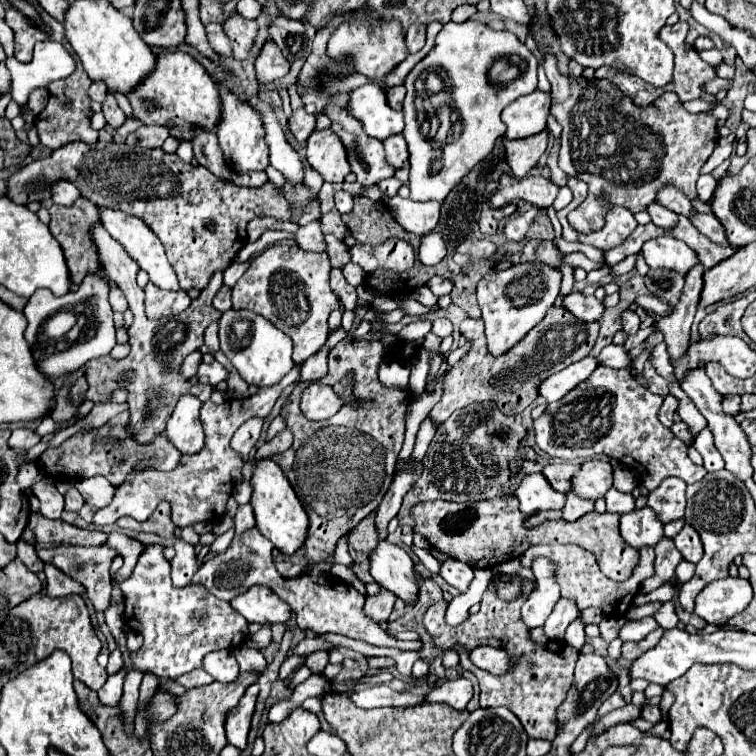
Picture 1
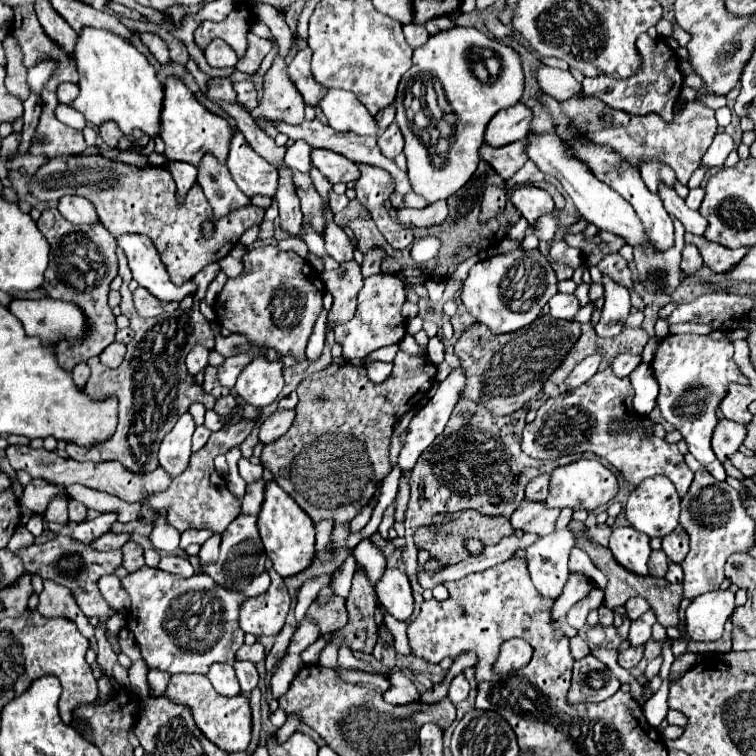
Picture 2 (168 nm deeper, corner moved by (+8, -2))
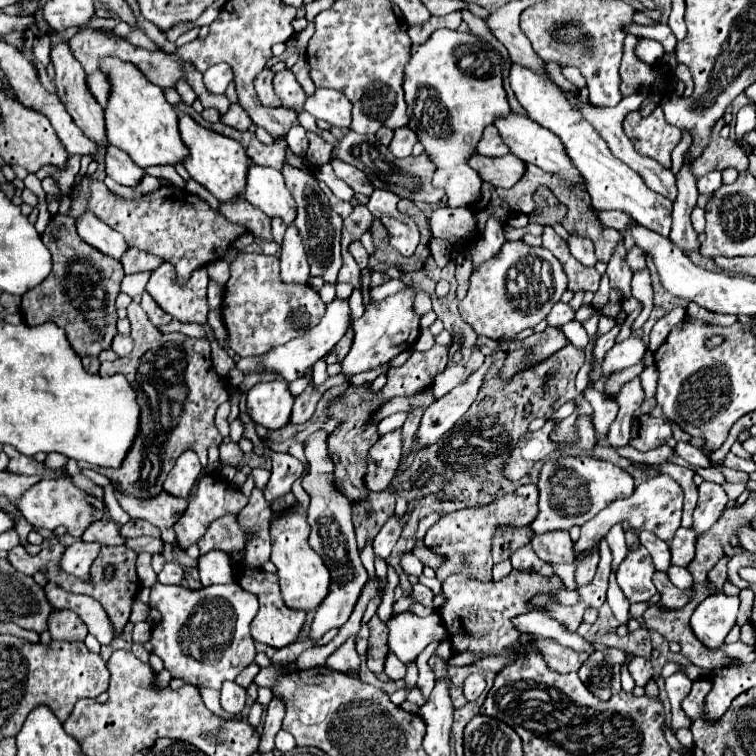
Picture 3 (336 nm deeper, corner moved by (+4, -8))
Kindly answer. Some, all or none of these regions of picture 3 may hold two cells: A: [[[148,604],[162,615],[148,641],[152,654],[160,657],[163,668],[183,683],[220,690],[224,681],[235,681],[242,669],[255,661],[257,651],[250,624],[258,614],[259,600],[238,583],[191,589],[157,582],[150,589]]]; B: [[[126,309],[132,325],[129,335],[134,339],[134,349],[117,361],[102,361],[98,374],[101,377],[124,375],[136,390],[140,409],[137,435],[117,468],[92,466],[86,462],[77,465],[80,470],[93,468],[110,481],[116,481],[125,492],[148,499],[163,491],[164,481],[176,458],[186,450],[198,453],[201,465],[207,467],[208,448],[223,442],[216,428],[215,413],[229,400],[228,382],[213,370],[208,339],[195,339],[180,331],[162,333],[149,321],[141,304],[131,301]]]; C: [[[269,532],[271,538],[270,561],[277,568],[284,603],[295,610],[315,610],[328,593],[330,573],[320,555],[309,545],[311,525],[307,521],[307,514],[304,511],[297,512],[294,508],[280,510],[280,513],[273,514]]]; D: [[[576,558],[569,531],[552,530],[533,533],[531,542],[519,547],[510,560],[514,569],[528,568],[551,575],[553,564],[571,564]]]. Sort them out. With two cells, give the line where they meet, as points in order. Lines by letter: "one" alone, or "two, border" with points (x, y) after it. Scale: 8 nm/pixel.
A: one
B: one
C: one
D: two, border (531, 542), (533, 550), (543, 560), (552, 564)

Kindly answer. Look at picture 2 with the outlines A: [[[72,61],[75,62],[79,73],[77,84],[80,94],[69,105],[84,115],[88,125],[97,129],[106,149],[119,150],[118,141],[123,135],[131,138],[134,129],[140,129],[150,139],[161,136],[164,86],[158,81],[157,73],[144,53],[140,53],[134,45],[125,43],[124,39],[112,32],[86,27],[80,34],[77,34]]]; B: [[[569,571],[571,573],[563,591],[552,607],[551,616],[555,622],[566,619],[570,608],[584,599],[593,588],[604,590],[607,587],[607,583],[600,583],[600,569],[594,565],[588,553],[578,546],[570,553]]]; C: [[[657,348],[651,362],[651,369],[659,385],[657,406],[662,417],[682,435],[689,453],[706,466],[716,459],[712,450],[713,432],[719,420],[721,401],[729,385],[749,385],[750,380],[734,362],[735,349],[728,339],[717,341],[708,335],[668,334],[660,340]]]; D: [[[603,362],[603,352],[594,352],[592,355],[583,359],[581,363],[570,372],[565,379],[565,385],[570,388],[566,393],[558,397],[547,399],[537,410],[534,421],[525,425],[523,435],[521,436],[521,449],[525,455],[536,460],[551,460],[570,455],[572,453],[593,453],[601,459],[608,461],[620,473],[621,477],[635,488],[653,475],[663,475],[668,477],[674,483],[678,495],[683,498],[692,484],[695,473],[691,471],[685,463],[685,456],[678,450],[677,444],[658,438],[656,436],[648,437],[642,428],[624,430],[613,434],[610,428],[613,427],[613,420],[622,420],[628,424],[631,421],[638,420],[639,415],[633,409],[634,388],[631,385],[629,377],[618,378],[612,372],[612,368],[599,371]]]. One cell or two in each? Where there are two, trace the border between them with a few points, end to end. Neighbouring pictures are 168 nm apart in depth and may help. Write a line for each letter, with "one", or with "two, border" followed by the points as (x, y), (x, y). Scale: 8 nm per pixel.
A: two, border (96, 128), (104, 122), (111, 120), (123, 134)
B: two, border (571, 572), (585, 575), (591, 581), (593, 587)
C: one
D: two, border (598, 371), (586, 382), (570, 389)

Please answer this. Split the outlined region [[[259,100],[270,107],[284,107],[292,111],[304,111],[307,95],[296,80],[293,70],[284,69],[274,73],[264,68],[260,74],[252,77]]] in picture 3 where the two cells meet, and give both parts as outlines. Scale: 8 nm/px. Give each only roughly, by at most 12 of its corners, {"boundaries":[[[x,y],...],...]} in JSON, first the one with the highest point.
{"boundaries":[[[264,68],[252,77],[259,100],[280,107],[273,91],[274,71]],[[293,70],[274,74],[273,91],[281,107],[304,111],[307,95]]]}

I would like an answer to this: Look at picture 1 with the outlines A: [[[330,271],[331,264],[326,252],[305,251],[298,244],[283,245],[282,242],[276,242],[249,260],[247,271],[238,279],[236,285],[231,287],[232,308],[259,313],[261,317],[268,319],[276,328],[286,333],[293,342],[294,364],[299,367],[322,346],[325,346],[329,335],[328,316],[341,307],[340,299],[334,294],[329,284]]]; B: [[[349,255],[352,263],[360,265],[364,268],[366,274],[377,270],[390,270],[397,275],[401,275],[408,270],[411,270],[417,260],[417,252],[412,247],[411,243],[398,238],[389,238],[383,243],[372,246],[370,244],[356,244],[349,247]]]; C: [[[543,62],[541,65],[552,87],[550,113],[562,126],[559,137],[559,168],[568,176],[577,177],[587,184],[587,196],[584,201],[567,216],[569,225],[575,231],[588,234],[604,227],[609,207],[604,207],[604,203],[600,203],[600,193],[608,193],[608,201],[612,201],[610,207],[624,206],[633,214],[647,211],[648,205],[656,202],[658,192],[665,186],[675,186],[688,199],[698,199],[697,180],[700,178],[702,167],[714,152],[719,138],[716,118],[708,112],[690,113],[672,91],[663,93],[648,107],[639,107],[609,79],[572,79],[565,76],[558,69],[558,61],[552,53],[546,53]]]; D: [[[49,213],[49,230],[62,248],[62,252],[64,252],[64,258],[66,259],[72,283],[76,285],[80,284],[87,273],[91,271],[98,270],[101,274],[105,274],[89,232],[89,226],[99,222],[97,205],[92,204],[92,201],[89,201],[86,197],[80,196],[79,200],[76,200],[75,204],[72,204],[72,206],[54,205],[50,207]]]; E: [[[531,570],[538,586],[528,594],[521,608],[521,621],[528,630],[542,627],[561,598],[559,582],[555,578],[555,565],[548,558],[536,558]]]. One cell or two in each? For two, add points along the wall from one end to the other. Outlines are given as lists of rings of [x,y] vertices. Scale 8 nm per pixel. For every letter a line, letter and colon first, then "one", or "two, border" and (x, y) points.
A: one
B: one
C: one
D: one
E: one

